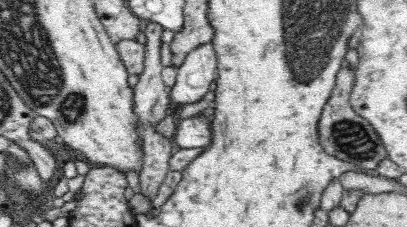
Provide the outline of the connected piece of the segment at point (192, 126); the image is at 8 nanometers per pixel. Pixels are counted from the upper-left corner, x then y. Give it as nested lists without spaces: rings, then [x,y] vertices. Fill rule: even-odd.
[[[194,116],[190,119],[180,120],[173,135],[174,141],[182,149],[206,148],[212,137],[210,134],[210,121],[200,116]]]

